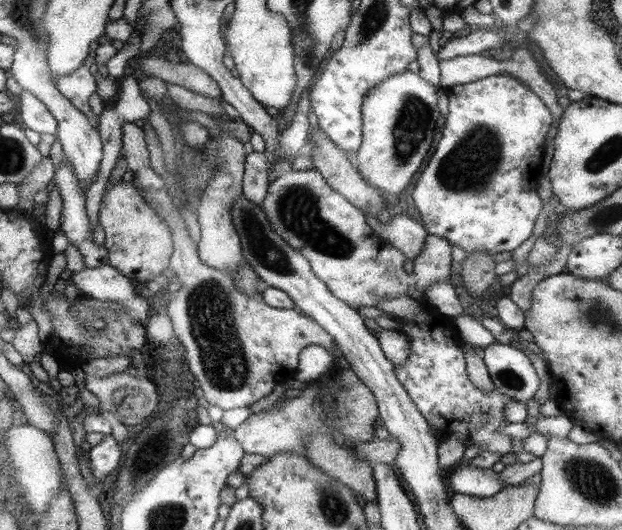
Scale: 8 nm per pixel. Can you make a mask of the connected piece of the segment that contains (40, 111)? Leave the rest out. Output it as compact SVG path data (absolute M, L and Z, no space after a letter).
M21 89L19 93L19 118L23 127L38 134L55 134L57 123L51 113L31 92Z

